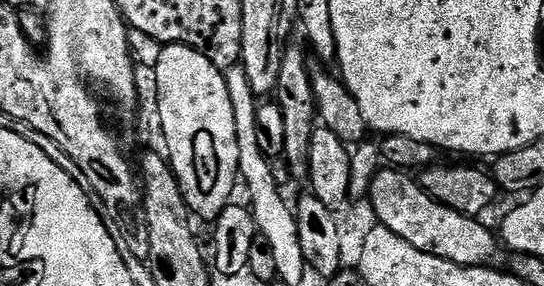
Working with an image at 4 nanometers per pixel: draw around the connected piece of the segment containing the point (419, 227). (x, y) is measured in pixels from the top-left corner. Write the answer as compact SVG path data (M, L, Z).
M399 168L379 171L373 180L371 202L380 217L377 218L379 225L406 240L406 244L418 248L418 252L450 260L459 266L488 266L496 254L497 235L480 223L479 217L459 214L454 208L436 202L420 187L419 181L411 173Z

